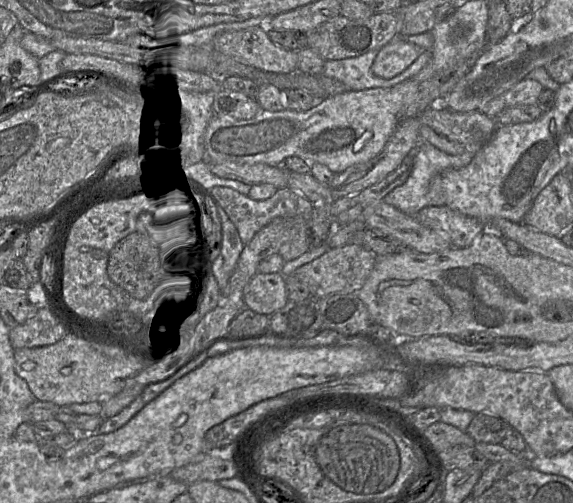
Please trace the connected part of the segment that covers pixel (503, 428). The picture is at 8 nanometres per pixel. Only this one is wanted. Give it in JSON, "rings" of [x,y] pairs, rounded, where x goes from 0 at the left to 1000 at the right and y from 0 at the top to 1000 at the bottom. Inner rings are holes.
{"rings":[[[831,821],[813,861],[829,877],[853,883],[873,883],[894,849],[871,829],[857,823]]]}

